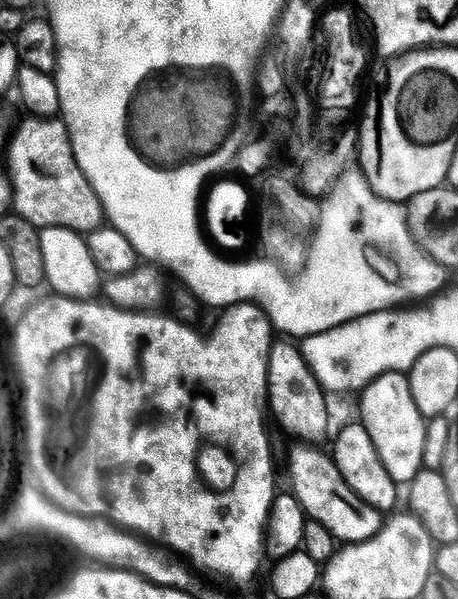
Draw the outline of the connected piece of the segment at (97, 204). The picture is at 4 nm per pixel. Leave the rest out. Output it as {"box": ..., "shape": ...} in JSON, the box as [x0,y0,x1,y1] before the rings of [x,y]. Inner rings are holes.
{"box":[6,118,106,234],"shape":[[[30,118],[15,131],[6,153],[6,167],[12,181],[15,215],[36,228],[65,228],[91,234],[105,227],[106,213],[94,186],[82,174],[72,149],[68,127],[61,119]]]}

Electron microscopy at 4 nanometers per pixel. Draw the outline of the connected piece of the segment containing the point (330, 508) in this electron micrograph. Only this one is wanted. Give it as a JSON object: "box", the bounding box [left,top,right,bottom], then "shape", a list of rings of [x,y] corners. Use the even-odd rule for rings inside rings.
{"box":[288,442,385,545],"shape":[[[300,442],[295,445],[297,448],[288,456],[288,476],[292,479],[290,491],[298,498],[298,502],[304,507],[304,513],[309,520],[322,522],[330,534],[341,545],[361,544],[370,538],[374,538],[380,529],[384,527],[385,517],[370,502],[362,502],[350,486],[346,486],[346,478],[338,470],[335,460],[327,451],[319,452],[319,447],[309,446]]]}

